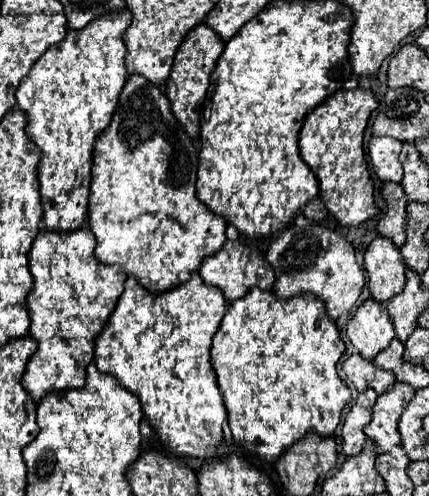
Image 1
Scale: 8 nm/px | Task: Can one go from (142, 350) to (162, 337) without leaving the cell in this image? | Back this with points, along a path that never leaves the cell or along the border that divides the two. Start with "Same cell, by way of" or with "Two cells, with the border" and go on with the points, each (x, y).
Same cell, by way of (153, 345)

